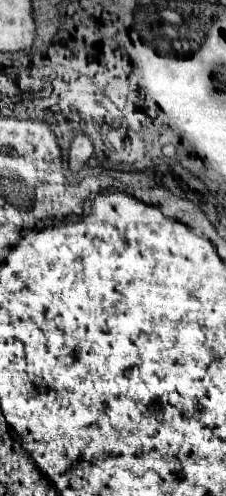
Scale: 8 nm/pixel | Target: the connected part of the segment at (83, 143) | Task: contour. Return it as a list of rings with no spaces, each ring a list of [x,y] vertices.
[[[77,134],[71,142],[71,150],[69,150],[69,168],[73,172],[77,172],[89,158],[93,156],[93,144],[85,134]]]

